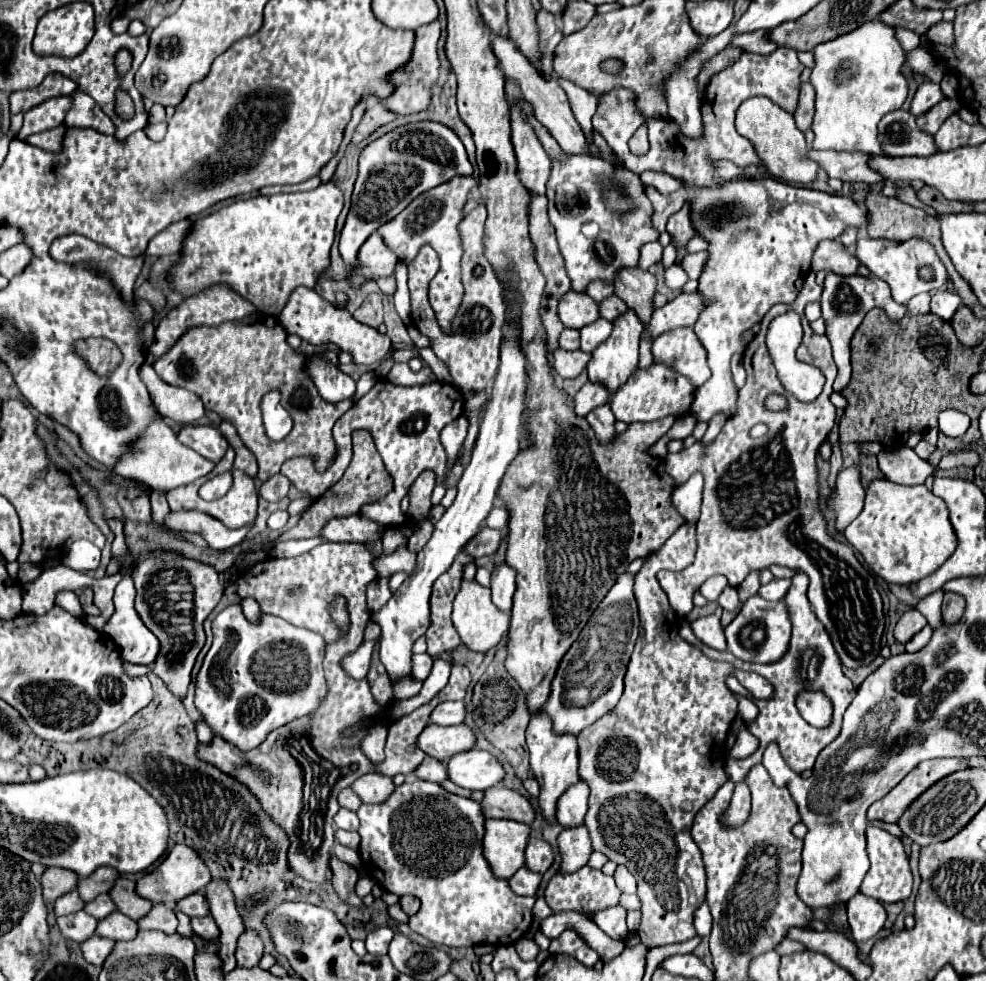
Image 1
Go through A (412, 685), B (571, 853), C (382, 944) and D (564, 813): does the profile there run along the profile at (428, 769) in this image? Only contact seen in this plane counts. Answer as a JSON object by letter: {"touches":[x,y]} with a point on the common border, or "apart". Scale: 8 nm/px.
{"A":"apart","B":"apart","C":"apart","D":"apart"}

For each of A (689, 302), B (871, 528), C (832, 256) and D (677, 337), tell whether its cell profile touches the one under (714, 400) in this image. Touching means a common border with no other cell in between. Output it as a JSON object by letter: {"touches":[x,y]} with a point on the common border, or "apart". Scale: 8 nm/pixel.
{"A":{"touches":[704,308]},"B":"apart","C":{"touches":[815,249]},"D":{"touches":[706,357]}}

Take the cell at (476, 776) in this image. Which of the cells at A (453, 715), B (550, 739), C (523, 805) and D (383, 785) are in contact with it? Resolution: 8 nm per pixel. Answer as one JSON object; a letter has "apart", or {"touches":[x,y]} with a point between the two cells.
{"A":"apart","B":"apart","C":{"touches":[492,786]},"D":"apart"}

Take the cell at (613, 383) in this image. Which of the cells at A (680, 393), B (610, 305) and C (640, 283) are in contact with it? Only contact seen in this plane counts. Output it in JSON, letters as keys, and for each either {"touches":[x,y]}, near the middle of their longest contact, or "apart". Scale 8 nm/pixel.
{"A":{"touches":[623,383]},"B":{"touches":[621,314]},"C":{"touches":[640,334]}}

